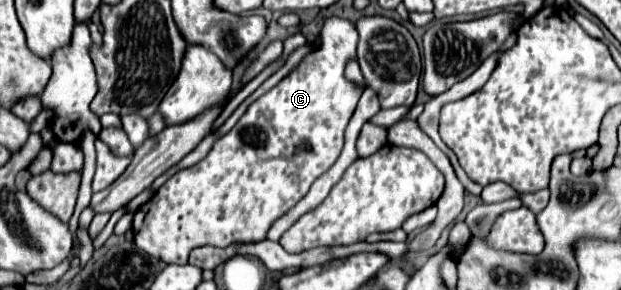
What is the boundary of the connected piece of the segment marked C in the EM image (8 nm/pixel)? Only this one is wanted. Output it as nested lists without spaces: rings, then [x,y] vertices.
[[[331,17],[325,21],[321,37],[321,47],[313,49],[297,69],[293,69],[269,93],[259,97],[237,125],[213,143],[203,161],[175,173],[155,197],[137,209],[133,215],[135,245],[165,263],[185,265],[195,247],[229,247],[231,243],[253,243],[265,239],[271,223],[305,197],[313,181],[339,157],[343,147],[343,127],[347,127],[361,97],[361,87],[349,83],[343,75],[347,61],[355,57],[359,41],[355,25],[347,19]]]

